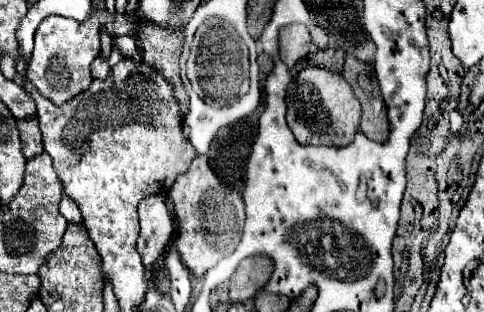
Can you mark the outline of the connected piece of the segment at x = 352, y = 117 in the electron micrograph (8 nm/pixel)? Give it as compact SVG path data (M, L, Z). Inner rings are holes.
M307 67L299 71L287 89L287 123L295 139L301 145L327 145L345 147L353 141L359 131L361 103L355 97L351 85L341 77L341 73L331 73L319 67ZM313 91L313 97L309 97ZM323 91L323 97L317 93Z

